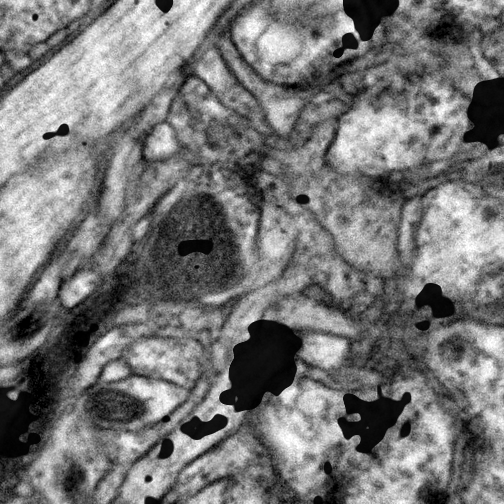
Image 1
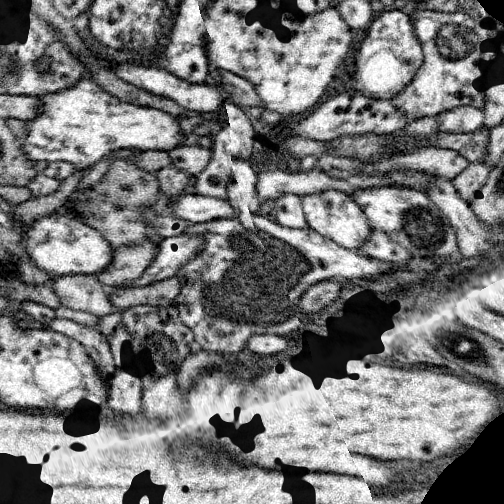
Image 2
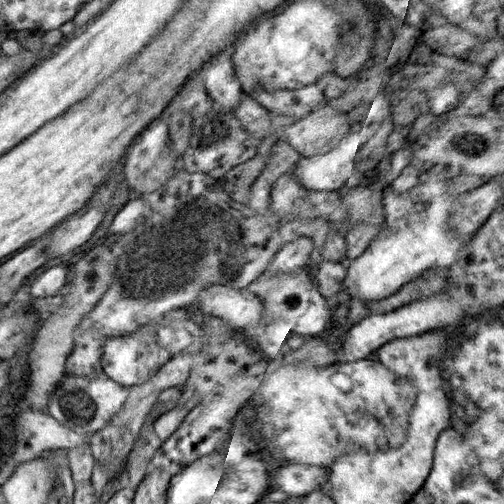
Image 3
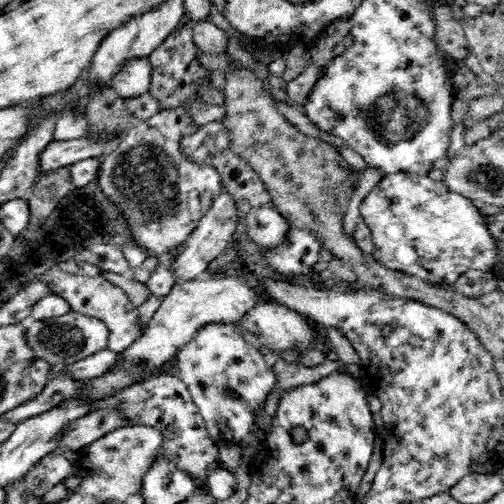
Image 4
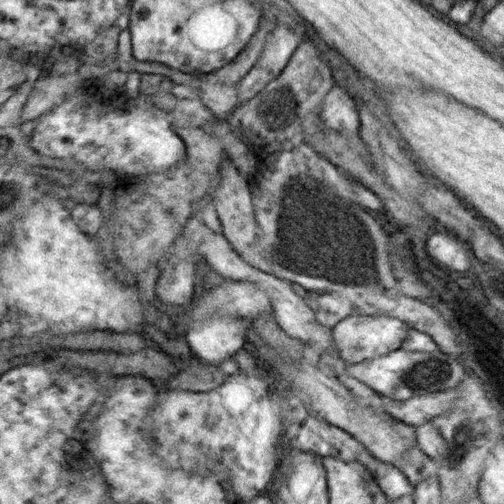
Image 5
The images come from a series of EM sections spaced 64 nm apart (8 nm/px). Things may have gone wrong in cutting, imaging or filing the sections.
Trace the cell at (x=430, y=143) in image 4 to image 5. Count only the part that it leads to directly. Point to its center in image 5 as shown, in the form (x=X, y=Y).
(x=93, y=124)

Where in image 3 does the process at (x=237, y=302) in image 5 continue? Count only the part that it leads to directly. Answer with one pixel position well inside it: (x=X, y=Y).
(x=235, y=308)

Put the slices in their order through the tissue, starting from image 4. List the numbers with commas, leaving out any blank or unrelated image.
4, 1, 5, 2, 3

